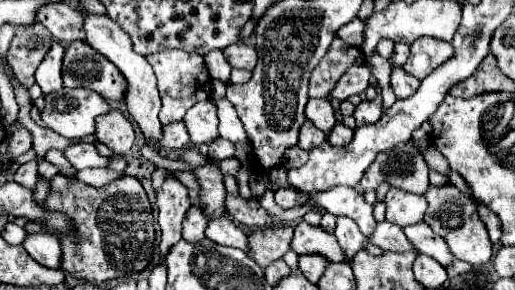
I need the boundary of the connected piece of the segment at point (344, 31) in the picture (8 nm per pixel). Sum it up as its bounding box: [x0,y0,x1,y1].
[338,17,364,47]

